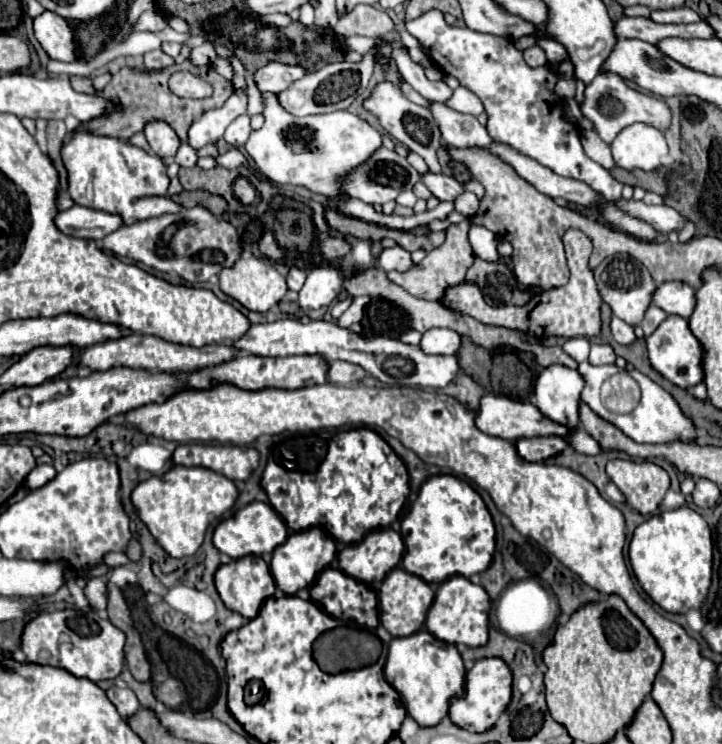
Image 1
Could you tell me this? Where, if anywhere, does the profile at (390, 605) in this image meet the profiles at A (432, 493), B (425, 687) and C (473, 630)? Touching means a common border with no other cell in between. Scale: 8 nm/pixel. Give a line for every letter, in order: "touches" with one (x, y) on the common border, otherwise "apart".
A: touches (415, 574)
B: touches (409, 635)
C: touches (429, 608)

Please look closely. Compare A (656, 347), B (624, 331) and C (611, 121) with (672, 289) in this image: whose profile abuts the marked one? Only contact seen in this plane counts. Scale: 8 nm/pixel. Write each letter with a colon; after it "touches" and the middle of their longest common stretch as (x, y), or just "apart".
A: touches (679, 316)
B: apart
C: apart

